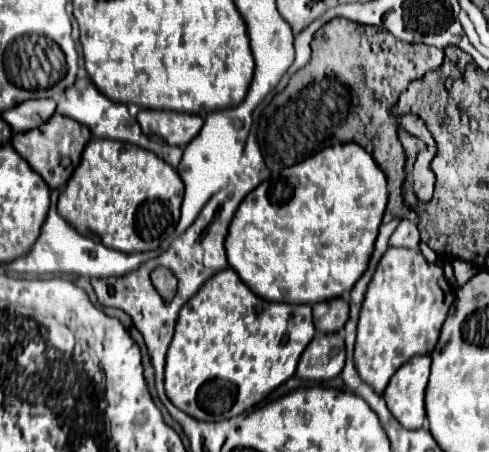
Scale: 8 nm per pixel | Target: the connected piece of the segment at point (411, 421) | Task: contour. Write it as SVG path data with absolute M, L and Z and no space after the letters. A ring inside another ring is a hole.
M430 355L412 357L390 379L384 399L390 413L406 429L420 429L426 419L424 389L430 375Z

